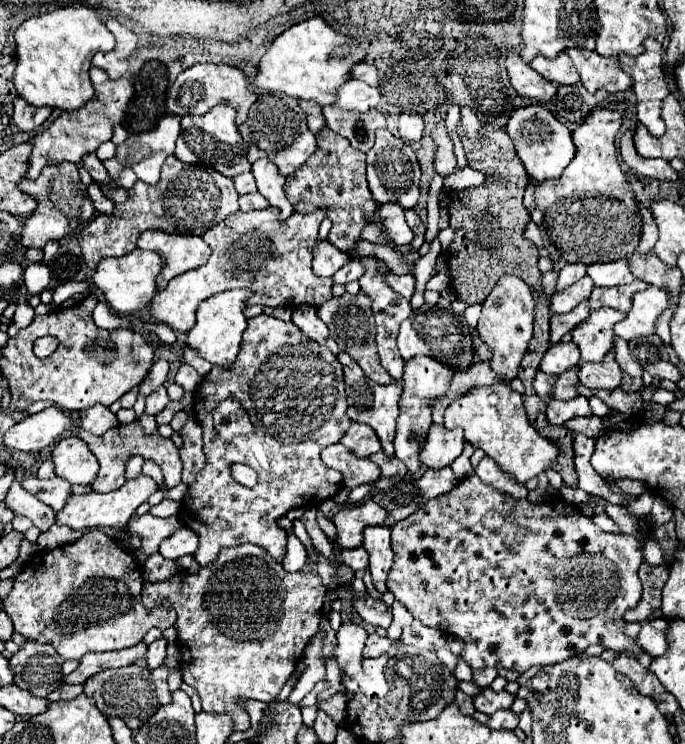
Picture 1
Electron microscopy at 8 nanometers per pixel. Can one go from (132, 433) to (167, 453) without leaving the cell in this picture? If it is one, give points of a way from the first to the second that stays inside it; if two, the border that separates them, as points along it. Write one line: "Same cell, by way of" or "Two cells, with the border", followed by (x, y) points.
Same cell, by way of (148, 450)

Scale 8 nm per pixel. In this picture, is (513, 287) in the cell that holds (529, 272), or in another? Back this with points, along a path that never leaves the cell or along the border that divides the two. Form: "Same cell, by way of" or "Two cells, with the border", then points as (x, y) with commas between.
Two cells, with the border (482, 305), (502, 276), (517, 276), (528, 284), (536, 301), (535, 318), (533, 321), (533, 336), (522, 358), (520, 367)

